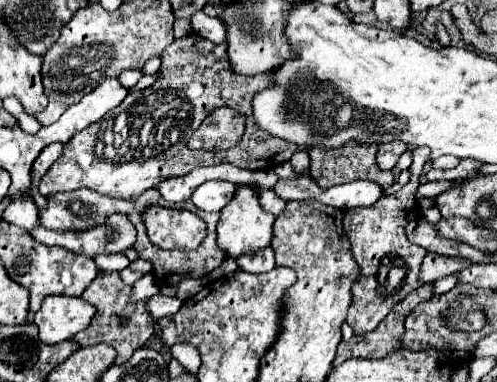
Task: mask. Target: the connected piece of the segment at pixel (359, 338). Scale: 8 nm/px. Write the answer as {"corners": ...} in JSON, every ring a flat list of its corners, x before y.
{"corners":[[422,285,416,291,412,291,404,301,400,301,388,317,376,327,376,331,370,331,366,335,354,335,350,341,342,341,338,345,338,353,334,359,334,365,340,365,342,361,350,357,376,357,384,359,392,351,400,349,400,335,404,333,404,319,408,317,408,311,412,307,420,305,422,301,428,301,432,297,432,285]]}

